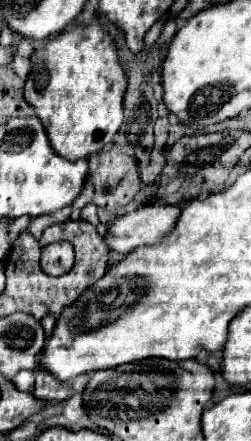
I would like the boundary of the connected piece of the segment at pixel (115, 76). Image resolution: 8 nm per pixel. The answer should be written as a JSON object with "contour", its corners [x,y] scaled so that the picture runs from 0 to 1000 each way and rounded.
{"contour":[[[375,43],[351,61],[327,66],[271,57],[263,70],[183,93],[183,107],[143,116],[120,134],[127,161],[104,179],[96,224],[143,247],[143,261],[183,293],[207,338],[239,356],[279,365],[311,365],[319,356],[390,347],[422,324],[446,320],[486,283],[486,224],[502,206],[502,166],[470,138],[470,116],[446,102],[446,88],[406,66],[398,48]]]}

